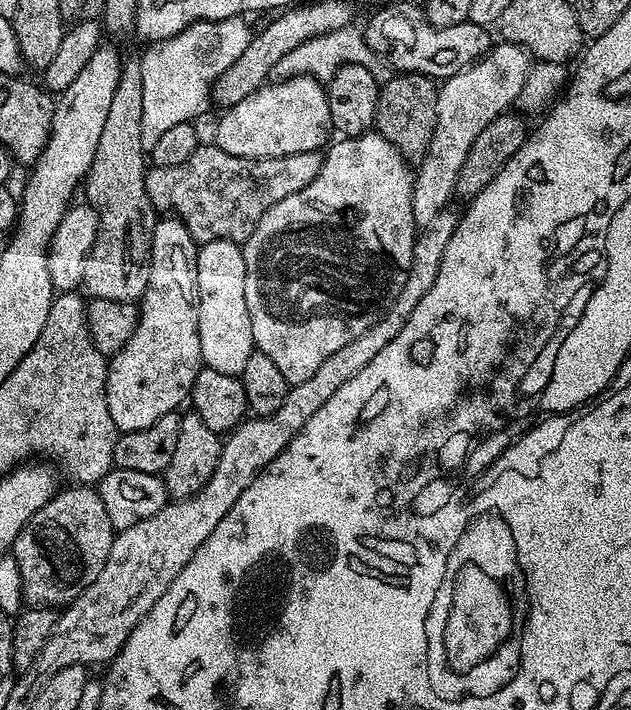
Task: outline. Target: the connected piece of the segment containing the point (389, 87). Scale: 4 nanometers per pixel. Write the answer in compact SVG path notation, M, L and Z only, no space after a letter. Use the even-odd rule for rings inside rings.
M417 72L392 74L379 85L377 96L375 131L403 154L405 160L418 162L434 138L434 126L438 122L438 84L430 76Z

